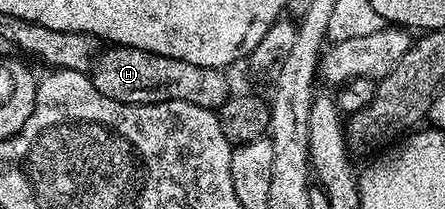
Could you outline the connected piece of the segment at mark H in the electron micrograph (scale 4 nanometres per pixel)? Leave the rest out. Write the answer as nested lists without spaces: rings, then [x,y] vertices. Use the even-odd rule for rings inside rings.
[[[110,45],[102,49],[93,61],[91,77],[95,88],[111,100],[131,104],[151,104],[167,100],[187,100],[203,108],[216,111],[229,98],[231,87],[216,66],[200,66],[171,56],[159,56],[130,46]]]

